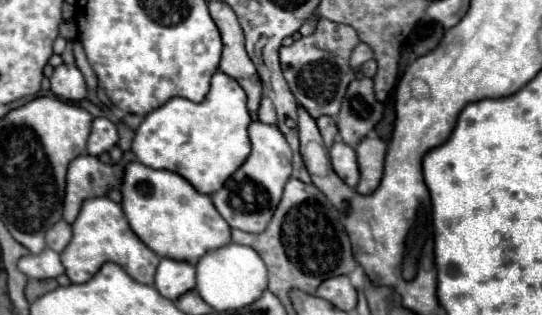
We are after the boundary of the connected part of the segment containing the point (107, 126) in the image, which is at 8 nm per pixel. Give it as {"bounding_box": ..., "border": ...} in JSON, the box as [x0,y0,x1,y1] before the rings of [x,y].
{"bounding_box":[88,118,116,155],"border":[[[95,118],[92,122],[92,133],[88,137],[88,153],[100,155],[110,151],[114,145],[116,145],[116,125],[107,118]]]}

